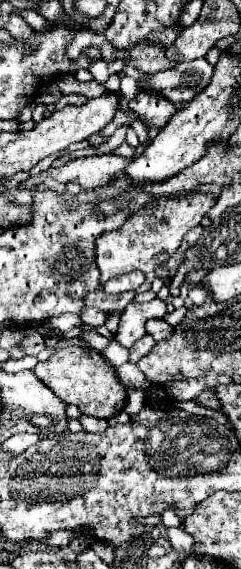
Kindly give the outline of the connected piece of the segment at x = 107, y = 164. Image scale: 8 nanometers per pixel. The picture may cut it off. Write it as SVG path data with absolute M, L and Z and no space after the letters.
M113 153L71 159L57 169L49 169L35 177L29 177L25 183L21 183L21 189L63 191L67 183L79 183L81 189L95 189L109 183L113 175L131 165L131 161L133 157L117 157Z

